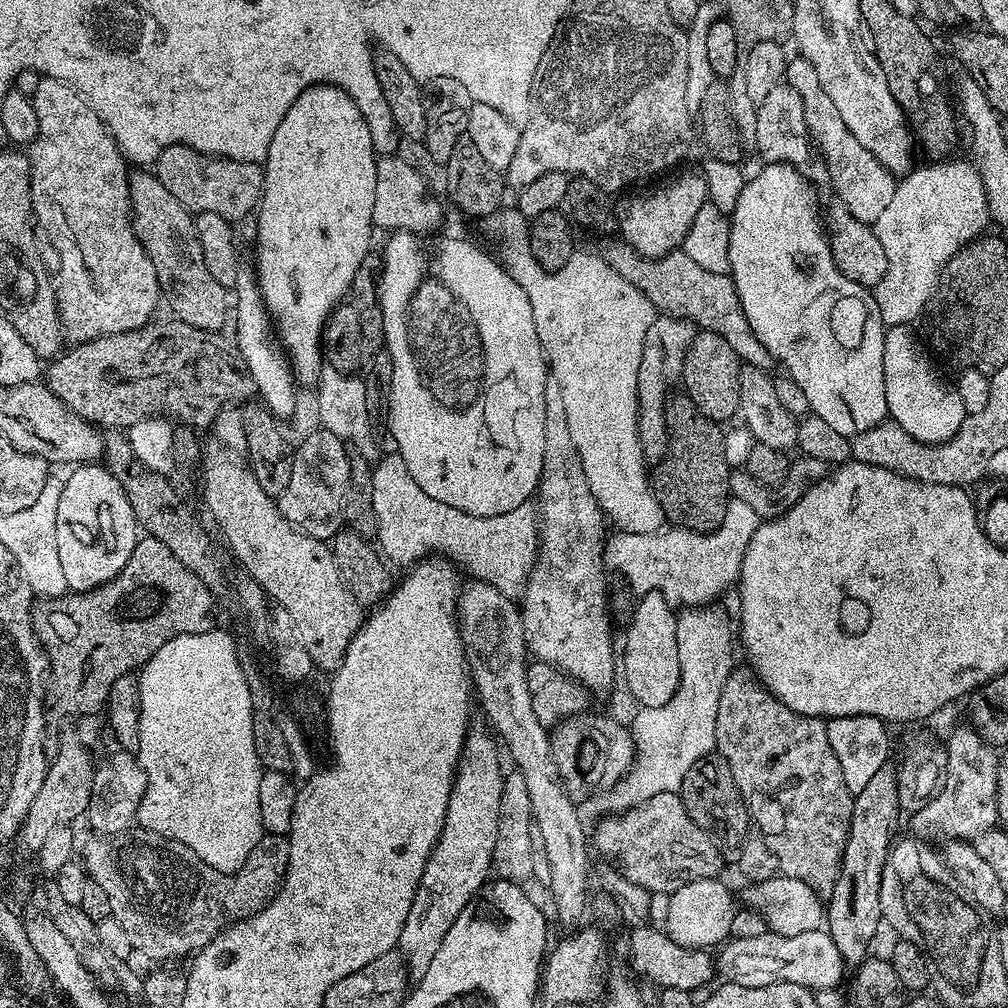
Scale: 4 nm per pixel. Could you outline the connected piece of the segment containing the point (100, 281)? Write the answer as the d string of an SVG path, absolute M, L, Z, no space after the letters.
M43 77L38 82L38 88L31 97L34 110L38 116L38 132L35 140L27 149L28 157L28 192L32 195L32 214L37 225L40 224L48 231L48 240L56 251L56 260L60 263L60 277L55 277L54 287L56 290L56 312L60 315L60 330L63 339L69 345L85 344L87 340L97 340L99 336L113 336L123 332L134 332L144 327L153 319L152 311L162 300L160 283L154 270L154 262L146 254L146 250L138 242L136 233L132 230L132 217L130 215L130 201L128 198L128 178L130 175L129 165L120 152L120 147L114 142L114 138L108 132L108 128L98 118L98 114L84 101L79 92L64 80L58 78Z

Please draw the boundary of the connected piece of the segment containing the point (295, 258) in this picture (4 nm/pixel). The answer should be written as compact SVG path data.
M315 84L308 88L300 97L286 110L282 122L274 130L274 138L270 138L270 146L266 158L262 162L264 169L264 189L260 195L259 205L254 213L256 220L256 283L260 286L260 296L264 300L264 308L268 311L271 323L274 325L275 335L279 343L284 343L283 351L286 353L287 363L297 385L315 385L320 376L322 367L322 341L324 339L324 326L333 308L344 299L350 290L354 274L358 274L358 266L362 266L364 257L369 255L372 244L372 232L374 225L372 215L374 214L374 186L376 185L376 162L378 153L372 145L370 138L370 126L366 126L366 118L358 110L356 103L346 95L340 88L332 84Z

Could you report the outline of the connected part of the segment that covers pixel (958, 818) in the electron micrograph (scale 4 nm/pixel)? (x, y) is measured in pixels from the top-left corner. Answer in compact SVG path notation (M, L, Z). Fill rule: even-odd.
M971 726L954 729L946 739L946 751L946 775L936 795L925 807L911 813L912 828L916 831L913 833L932 842L936 842L939 836L948 840L975 842L983 832L997 827L1000 818L996 805L996 779L1000 765L998 752L993 745L984 743Z

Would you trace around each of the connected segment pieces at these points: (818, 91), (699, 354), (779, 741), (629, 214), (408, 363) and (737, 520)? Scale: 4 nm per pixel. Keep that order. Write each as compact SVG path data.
M796 54L789 59L786 82L802 100L803 127L808 127L806 132L811 143L820 147L820 156L828 167L828 176L832 179L833 190L836 191L833 193L846 205L854 218L871 225L878 218L878 214L882 214L884 207L890 203L890 198L894 198L897 177L888 172L870 154L870 150L866 150L866 146L861 146L858 138L850 134L850 130L846 130L846 122L842 122L834 102L830 102L826 90L822 90L822 82L818 82L818 74L805 56Z
M697 331L690 342L685 356L682 388L692 399L694 406L706 418L717 422L725 422L739 413L739 382L742 361L734 350L730 350L730 342L713 332Z
M741 666L726 678L722 686L722 698L718 698L715 751L730 766L744 805L748 807L751 823L770 850L774 850L780 863L780 872L790 878L798 878L798 882L806 882L806 886L810 886L810 890L817 892L821 898L831 896L848 841L854 793L846 786L846 778L842 778L842 766L834 750L830 750L827 723L821 717L790 710L768 692L757 680L755 672Z
M699 171L684 172L673 180L661 179L657 188L624 200L615 209L619 235L641 256L664 256L683 245L698 210L709 201L706 178Z
M394 232L387 239L388 245L385 246L384 252L382 251L382 267L378 277L378 291L380 294L380 322L384 325L382 344L386 352L388 348L388 360L392 363L390 365L392 385L388 395L388 428L391 430L392 437L396 443L396 452L402 458L402 462L406 462L406 470L410 470L410 478L414 478L414 482L418 482L418 486L422 486L422 490L426 490L426 494L430 494L430 498L434 498L437 502L446 502L446 506L454 506L454 510L462 510L466 514L474 514L475 516L497 516L529 503L537 495L540 487L542 466L544 465L544 451L546 450L544 383L550 379L550 369L546 363L544 349L540 347L538 330L534 326L534 310L530 306L530 298L526 298L526 290L522 290L522 286L518 286L518 282L514 282L514 278L508 273L508 269L504 267L503 263L495 255L492 255L493 257L487 256L478 245L471 244L468 240L451 240L448 236L442 237L441 240L432 240L436 238L428 234L417 234L415 232Z
M738 498L728 501L726 518L713 532L695 532L689 528L668 526L659 532L630 533L617 531L616 536L609 535L604 546L604 562L609 569L612 568L618 575L636 591L636 594L657 592L666 598L666 602L681 609L702 608L719 601L720 595L728 587L735 585L740 579L742 558L746 558L746 546L750 546L750 538L754 538L754 530L758 530L761 519L754 512L753 507L746 506Z

